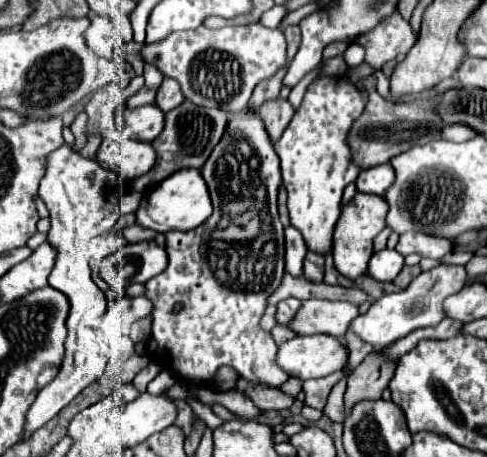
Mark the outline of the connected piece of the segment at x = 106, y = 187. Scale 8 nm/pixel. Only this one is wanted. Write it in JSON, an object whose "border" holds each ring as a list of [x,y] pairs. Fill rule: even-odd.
{"border":[[[62,144],[58,150],[50,152],[46,158],[46,172],[40,180],[40,198],[50,210],[50,232],[48,244],[56,248],[56,264],[48,276],[48,284],[70,300],[70,316],[66,320],[68,338],[66,338],[66,358],[60,368],[58,378],[54,378],[28,410],[28,436],[50,422],[64,406],[68,406],[88,384],[100,378],[108,362],[108,348],[104,346],[100,322],[106,312],[106,300],[102,290],[90,278],[90,266],[84,256],[78,256],[78,244],[110,232],[118,222],[120,214],[112,210],[110,192],[118,186],[118,174],[102,168],[96,160],[74,154],[68,144]]]}

